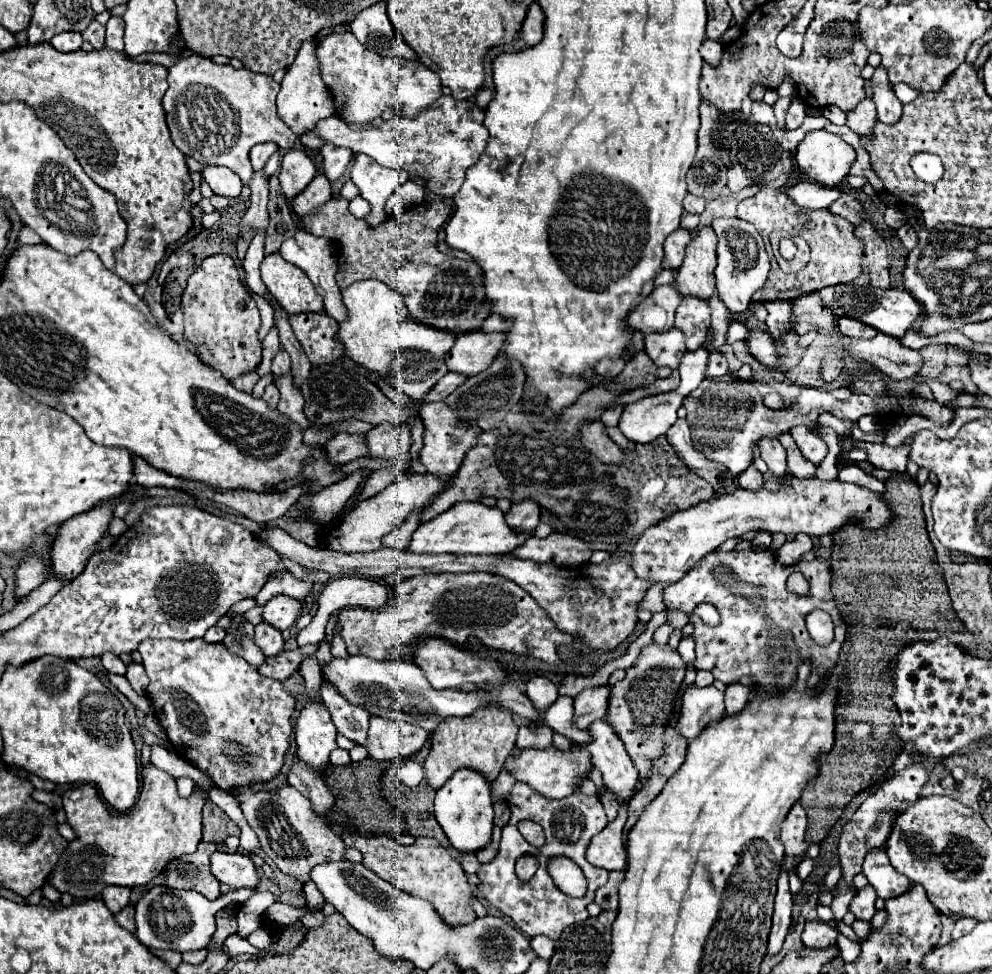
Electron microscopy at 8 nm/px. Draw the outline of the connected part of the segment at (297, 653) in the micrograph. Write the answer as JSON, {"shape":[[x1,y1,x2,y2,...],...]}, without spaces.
{"shape":[[285,650,283,656,275,656,275,658,267,658,261,666,259,672,261,676,269,676,275,680,287,680,293,672,299,670,299,664,303,660,301,650]]}

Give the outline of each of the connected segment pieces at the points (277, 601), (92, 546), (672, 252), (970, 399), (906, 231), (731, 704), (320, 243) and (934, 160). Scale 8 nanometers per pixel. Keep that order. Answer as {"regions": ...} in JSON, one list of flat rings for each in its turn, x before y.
{"regions":[[[275,596,263,606,263,622,283,632,293,626,299,610,301,610,301,604,295,598]],[[107,500,107,504,99,504,99,508,95,508,93,512,75,516,67,520,67,524,61,524,57,528,51,548,51,566,53,566,53,576,57,580,73,580,79,574,83,574,87,560,97,550,97,540,107,532,107,526,113,518,113,508,115,508,115,500]],[[675,230,667,240,665,240,665,258,663,258,663,268,665,270,679,270,683,264,683,252,691,240,689,230]],[[960,393,954,400,948,402,946,405,958,409,962,407,973,407,975,402,975,395,969,393]],[[906,223,896,232,897,237,901,240,903,246,905,246,908,251,911,251,917,245,917,234,915,229,909,224]],[[741,682,729,684,725,690,725,706,727,706,727,714,737,714,745,708,745,704,749,702,749,688]],[[297,230,289,240,285,240,285,242,281,244,279,254,281,254,287,262,299,266,299,268,309,276,309,280,313,282,315,290,323,296,325,312,327,312,331,318,335,318,335,320,343,320,345,312,343,312,341,292,339,292,337,282,335,282,335,274,337,274,337,248,335,248,335,244,333,244,331,240,327,240,327,238,317,238,317,236,309,234,309,232]],[[917,152,911,156,911,166,917,174,919,180,923,182,937,182,943,176,943,164,935,154,927,154,927,152]]]}

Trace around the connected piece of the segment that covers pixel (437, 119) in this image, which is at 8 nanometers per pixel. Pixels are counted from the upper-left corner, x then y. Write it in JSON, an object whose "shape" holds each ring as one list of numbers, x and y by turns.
{"shape":[[441,96,413,118,397,112,381,126,365,130,349,128,339,116,321,120,315,130,323,140,351,148,355,154,363,152,381,166,407,170,413,182,427,186,443,198,453,198,459,192,467,168,479,160,489,138,489,132,483,126,483,110,471,100,453,100,453,96]]}

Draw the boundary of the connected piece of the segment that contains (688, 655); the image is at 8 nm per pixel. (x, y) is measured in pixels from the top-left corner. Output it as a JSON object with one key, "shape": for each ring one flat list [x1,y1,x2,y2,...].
{"shape":[[691,634,685,636,685,638,679,642,677,650,679,650,679,654,683,656,683,660,685,660,687,664,691,664,691,662,695,660,695,640,693,640,693,636,691,636]]}

